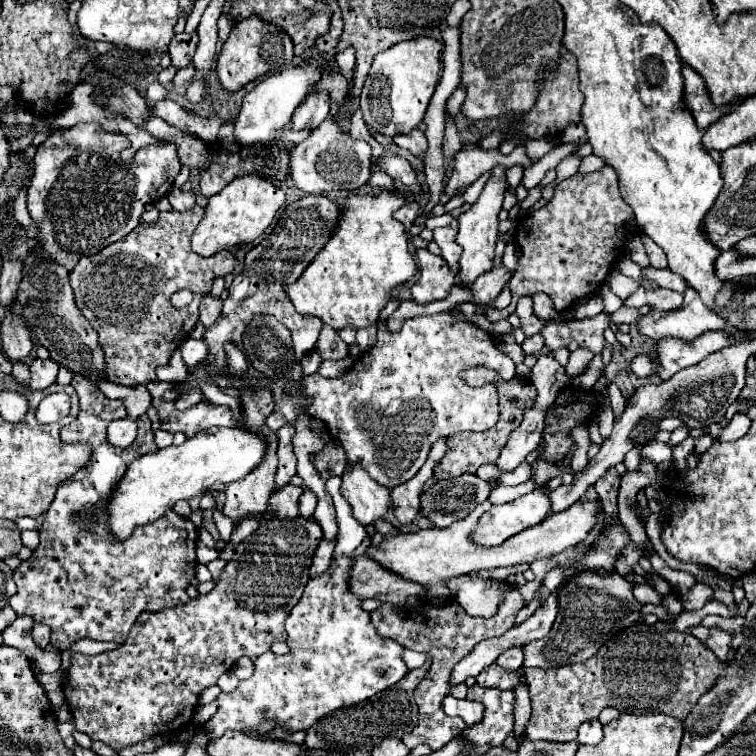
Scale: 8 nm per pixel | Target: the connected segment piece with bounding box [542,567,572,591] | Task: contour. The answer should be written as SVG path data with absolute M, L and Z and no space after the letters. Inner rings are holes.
M554 567L552 571L548 571L546 573L546 577L542 579L542 585L544 587L548 587L550 591L554 591L560 583L562 583L562 579L564 579L564 575L572 575L572 569L562 569L562 567Z

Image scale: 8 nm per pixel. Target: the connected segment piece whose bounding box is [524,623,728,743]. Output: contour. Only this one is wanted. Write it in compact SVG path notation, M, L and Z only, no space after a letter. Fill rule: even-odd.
M634 623L624 631L616 633L600 653L596 653L586 663L574 663L564 667L552 669L524 669L526 683L530 689L532 701L532 717L526 725L528 739L544 739L544 741L574 741L578 735L578 727L584 721L598 719L600 711L606 707L616 707L620 713L634 713L634 715L654 715L654 713L668 713L676 719L684 719L698 699L710 691L712 683L720 679L720 675L728 669L700 639L692 633L684 631L658 631L646 623Z

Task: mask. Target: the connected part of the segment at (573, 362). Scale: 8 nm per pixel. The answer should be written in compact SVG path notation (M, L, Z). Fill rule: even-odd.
M578 347L578 349L570 355L570 361L568 361L568 365L566 365L566 375L568 375L570 379L578 377L578 375L586 369L586 365L588 365L590 359L592 359L592 353L590 353L588 349Z

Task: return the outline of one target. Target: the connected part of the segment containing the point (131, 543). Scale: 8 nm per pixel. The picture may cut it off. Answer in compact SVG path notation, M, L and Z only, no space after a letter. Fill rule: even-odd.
M74 375L70 383L78 397L80 397L80 415L76 421L60 429L60 435L66 443L88 443L92 447L90 463L82 469L78 469L70 479L60 483L56 499L52 501L50 509L44 515L42 531L40 531L40 545L32 553L30 559L22 561L22 565L14 571L16 581L16 595L8 599L10 607L18 615L28 615L38 623L44 623L52 629L50 645L54 645L58 651L68 651L78 639L96 639L96 641L112 641L112 643L124 643L126 635L136 621L136 617L142 611L160 611L172 608L176 605L184 605L190 601L186 589L190 581L196 577L196 541L198 531L196 525L176 515L172 509L156 519L156 523L148 523L144 527L136 527L136 531L120 541L112 535L108 529L108 505L110 497L118 485L118 481L124 477L128 465L142 455L140 447L128 447L128 449L116 449L106 439L106 427L114 419L126 417L126 409L120 401L112 401L106 395L100 393L100 389L84 375Z

